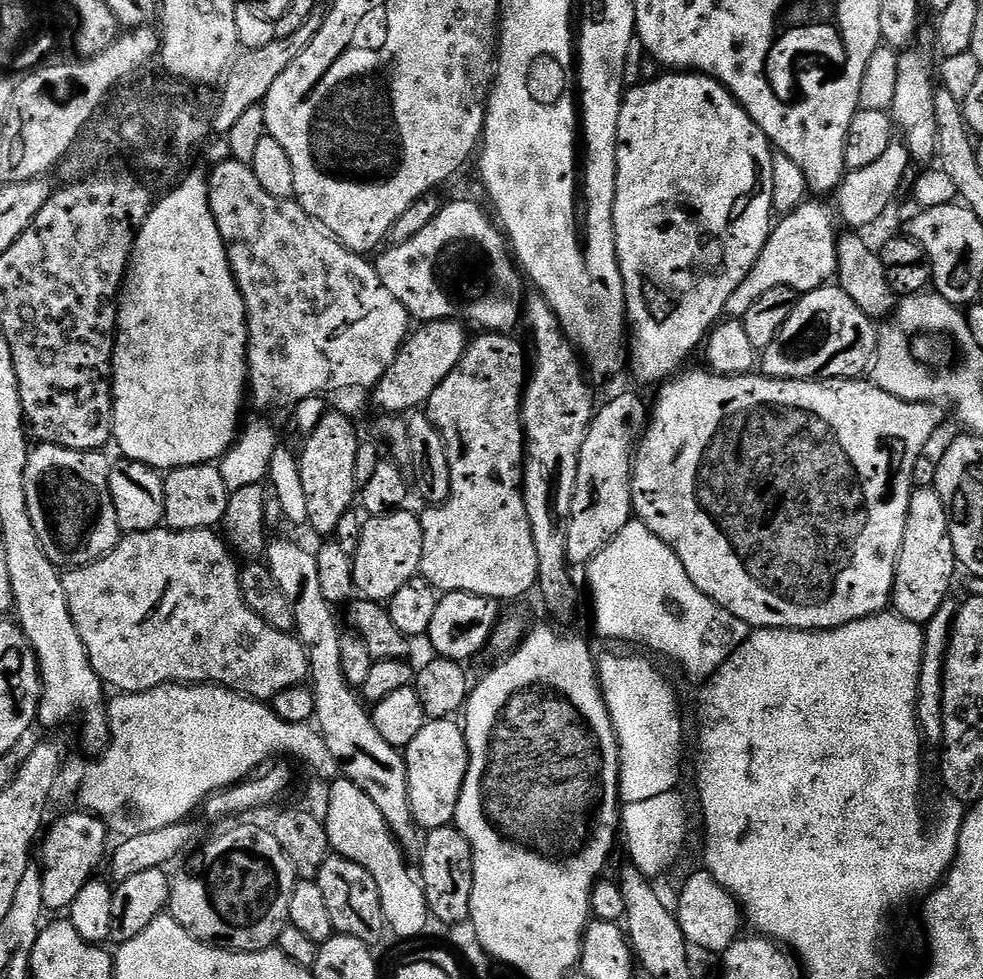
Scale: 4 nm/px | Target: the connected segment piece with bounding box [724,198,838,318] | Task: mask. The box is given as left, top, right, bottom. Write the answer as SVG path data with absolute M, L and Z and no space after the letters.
M812 198L801 204L793 212L787 213L781 219L784 220L781 224L779 221L773 227L750 274L746 274L742 286L738 286L738 290L734 290L734 294L730 294L726 302L724 310L729 317L744 317L746 310L750 310L750 306L754 306L754 302L762 298L766 290L774 290L774 286L786 286L797 294L803 294L825 287L831 281L828 279L836 276L836 220L832 217L831 210L816 200L819 199Z

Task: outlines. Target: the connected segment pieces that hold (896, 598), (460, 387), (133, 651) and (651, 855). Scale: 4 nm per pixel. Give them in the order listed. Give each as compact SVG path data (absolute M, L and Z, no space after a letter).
M935 487L913 488L908 503L906 534L896 563L891 607L896 615L918 625L927 624L949 599L952 579L958 573L958 561L950 534L948 506Z
M480 334L467 345L461 360L454 370L450 372L430 394L426 405L426 415L442 434L446 442L446 454L450 458L450 494L443 504L425 507L419 513L420 525L422 526L422 562L420 563L419 575L437 593L465 592L466 594L478 594L491 600L507 602L524 596L528 591L537 587L536 575L538 574L538 554L534 551L534 534L530 534L530 522L528 511L524 505L522 485L524 483L524 418L522 415L522 401L526 387L526 352L515 340L512 334Z
M167 526L155 528L153 532L129 532L120 541L116 543L116 549L110 554L106 554L100 560L94 561L92 564L87 564L81 568L74 568L63 573L64 585L66 586L66 602L70 602L70 614L74 618L74 626L78 626L78 634L82 634L82 642L86 642L86 650L90 654L90 662L92 668L99 674L100 679L104 681L109 689L115 690L120 694L130 692L145 692L146 690L154 690L163 684L215 684L222 688L230 688L234 692L241 692L243 696L250 696L253 700L262 700L271 702L274 694L282 694L282 690L290 690L296 684L304 684L309 679L308 675L308 650L305 645L301 644L299 639L293 633L279 632L270 626L266 626L266 622L262 622L262 618L258 618L258 614L254 614L254 610L250 610L250 606L244 604L242 598L242 590L240 589L240 568L238 567L237 557L232 549L221 537L216 537L217 533L211 528L199 528L198 530L186 530L185 532L174 532Z
M673 792L658 795L657 798L648 798L643 802L630 803L621 809L621 829L626 834L628 852L631 865L639 869L641 873L649 878L663 875L679 856L685 838L688 838L686 822L684 820L683 808Z

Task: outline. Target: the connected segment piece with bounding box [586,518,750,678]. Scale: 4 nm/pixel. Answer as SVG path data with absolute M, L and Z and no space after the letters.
M633 518L628 521L626 526L622 526L622 530L618 530L616 537L586 565L586 572L588 572L588 588L592 591L592 616L596 619L598 635L605 636L608 640L625 640L628 644L641 644L642 647L649 648L650 651L657 652L660 656L669 656L674 663L681 664L692 676L701 676L701 678L712 676L750 635L750 629L746 622L734 618L734 614L730 614L722 606L715 604L709 596L702 594L702 590L698 590L698 586L694 586L694 582L690 582L690 574L686 574L686 566L682 566L678 554L674 554L670 545L662 542L662 538L654 535L641 520Z

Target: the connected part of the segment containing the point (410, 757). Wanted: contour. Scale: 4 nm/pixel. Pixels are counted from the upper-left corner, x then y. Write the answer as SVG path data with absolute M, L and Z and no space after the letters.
M455 719L428 720L418 738L403 753L408 768L408 793L412 816L421 829L449 827L455 821L460 791L468 769L468 747L464 729Z

